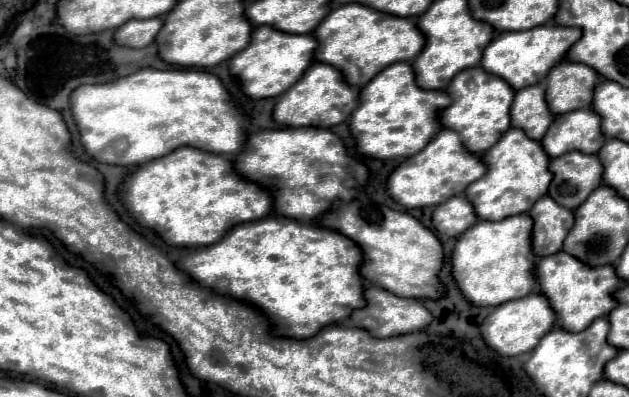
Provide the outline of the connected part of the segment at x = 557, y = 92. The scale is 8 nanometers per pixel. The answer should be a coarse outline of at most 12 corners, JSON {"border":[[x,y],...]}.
{"border":[[560,61],[548,71],[554,115],[588,109],[598,73]]}

